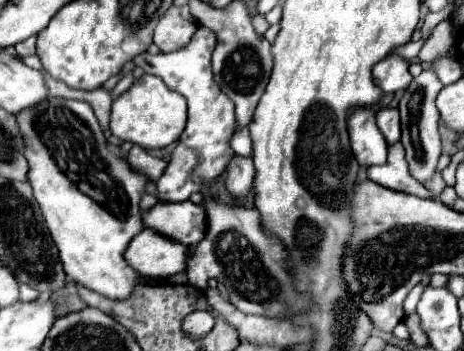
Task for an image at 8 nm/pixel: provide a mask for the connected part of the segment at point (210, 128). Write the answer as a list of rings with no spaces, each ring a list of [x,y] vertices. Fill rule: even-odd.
[[[200,27],[188,47],[182,47],[174,53],[142,53],[134,57],[134,65],[142,67],[144,73],[160,77],[172,91],[180,93],[188,101],[188,123],[180,135],[178,147],[172,153],[164,175],[158,179],[156,189],[162,201],[186,201],[192,193],[202,191],[214,177],[218,177],[230,163],[234,151],[230,139],[236,131],[236,113],[234,103],[218,89],[212,77],[212,51],[216,47],[216,33]]]

